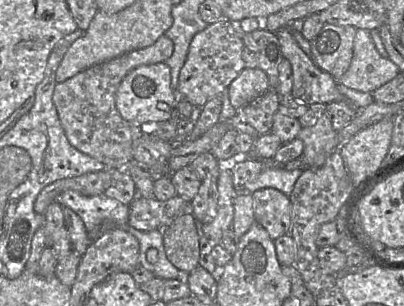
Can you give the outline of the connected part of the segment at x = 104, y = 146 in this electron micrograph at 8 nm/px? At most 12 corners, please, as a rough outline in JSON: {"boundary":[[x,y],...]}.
{"boundary":[[173,42],[92,66],[55,86],[70,144],[106,169],[134,162],[151,125],[119,114],[115,96],[133,69],[164,63]]}

